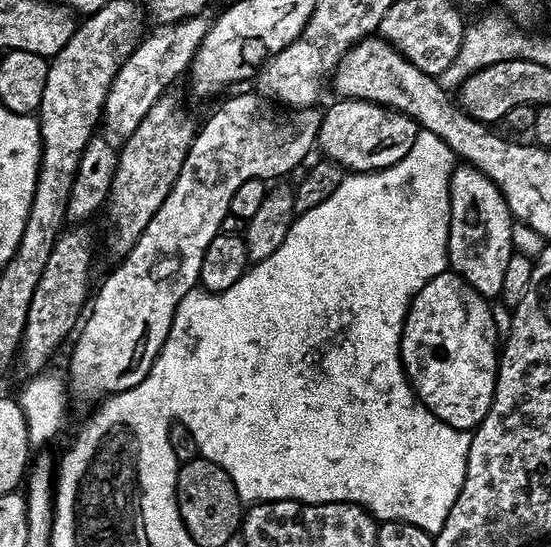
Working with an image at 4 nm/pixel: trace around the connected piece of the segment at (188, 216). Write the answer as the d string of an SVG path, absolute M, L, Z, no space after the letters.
M252 94L231 96L206 123L200 124L187 153L187 161L183 161L183 169L179 169L179 177L175 177L175 185L171 193L167 193L167 201L159 205L159 213L151 217L151 222L147 224L147 229L143 229L139 241L135 241L133 248L118 262L121 264L102 281L98 291L96 288L91 306L76 332L77 344L69 359L67 391L72 398L74 395L79 402L93 405L108 396L118 395L139 385L139 381L143 381L143 377L151 373L151 365L155 365L155 357L159 357L163 341L167 341L167 333L173 327L179 301L183 301L183 297L187 297L187 293L198 286L203 253L229 216L235 189L239 189L243 181L252 179L280 180L280 175L291 174L315 151L322 117L322 112L317 107L282 109L266 96Z

